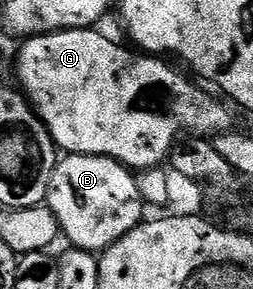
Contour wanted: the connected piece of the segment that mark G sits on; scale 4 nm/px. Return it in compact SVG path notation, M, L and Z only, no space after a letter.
M97 29L50 31L48 35L26 38L22 43L25 44L17 55L20 90L62 152L103 155L134 173L140 173L160 168L168 160L174 143L186 133L193 137L212 137L234 130L233 115L220 103L220 98L204 95L192 83L192 78L184 79L175 68L165 64L168 62L164 58L138 53L128 46L120 47L107 36L100 35Z

